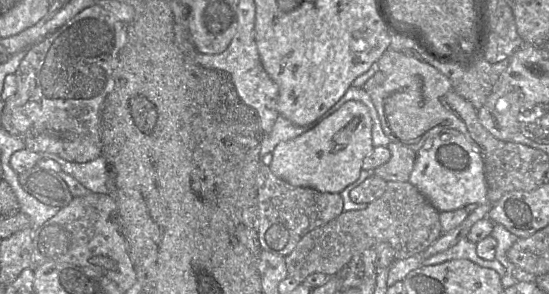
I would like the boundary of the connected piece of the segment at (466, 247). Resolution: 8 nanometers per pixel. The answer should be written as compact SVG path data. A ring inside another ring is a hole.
M464 238L450 249L422 259L422 266L436 265L455 259L467 259L481 267L495 270L501 278L505 277L507 272L504 266L497 259L488 261L480 258L477 255L476 248L477 244L471 242L468 238Z

